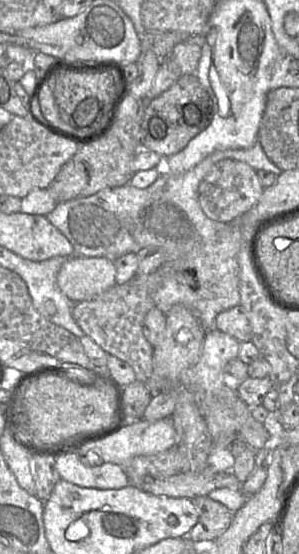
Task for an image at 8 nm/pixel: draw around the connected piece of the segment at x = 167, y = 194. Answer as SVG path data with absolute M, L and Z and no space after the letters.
M258 139L250 148L216 151L185 173L159 175L144 189L135 188L128 183L103 189L91 196L58 203L45 217L69 240L77 256L116 258L127 253L137 253L147 247L162 249L164 263L159 267L162 280L152 294L155 306L167 313L174 305L183 305L197 315L208 331L214 328L218 314L241 303L237 261L238 252L242 247L241 218L235 218L231 222L211 220L201 209L198 199L198 188L203 178L218 162L225 159L242 161L256 171L265 170L276 176L283 172L268 158Z

